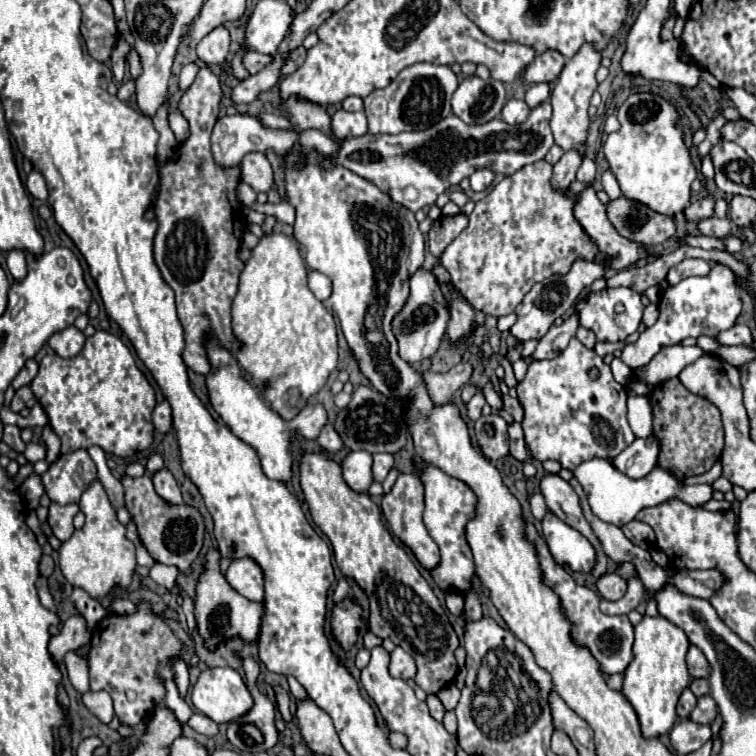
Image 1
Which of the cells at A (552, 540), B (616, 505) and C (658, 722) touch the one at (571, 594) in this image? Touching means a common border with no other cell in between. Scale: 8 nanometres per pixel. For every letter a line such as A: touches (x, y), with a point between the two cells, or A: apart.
A: touches (553, 557)
B: apart
C: touches (632, 650)

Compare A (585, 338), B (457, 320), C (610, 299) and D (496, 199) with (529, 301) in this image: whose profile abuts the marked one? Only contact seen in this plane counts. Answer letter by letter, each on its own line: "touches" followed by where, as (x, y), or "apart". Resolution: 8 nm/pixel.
A: apart
B: apart
C: touches (578, 300)
D: touches (552, 276)

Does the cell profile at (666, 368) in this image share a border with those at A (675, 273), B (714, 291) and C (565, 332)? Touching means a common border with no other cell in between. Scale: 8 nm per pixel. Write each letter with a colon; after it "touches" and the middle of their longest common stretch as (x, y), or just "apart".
A: apart
B: touches (655, 355)
C: apart

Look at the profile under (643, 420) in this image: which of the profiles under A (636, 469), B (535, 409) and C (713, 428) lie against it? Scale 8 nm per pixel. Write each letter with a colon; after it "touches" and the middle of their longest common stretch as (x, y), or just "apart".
A: touches (643, 437)
B: touches (627, 417)
C: touches (652, 414)

